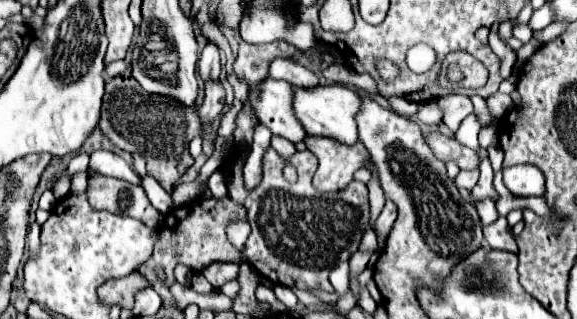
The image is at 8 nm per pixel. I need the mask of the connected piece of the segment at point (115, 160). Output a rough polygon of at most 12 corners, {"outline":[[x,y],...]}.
{"outline":[[108,150],[92,152],[98,174],[140,184],[140,176],[124,158]]}

